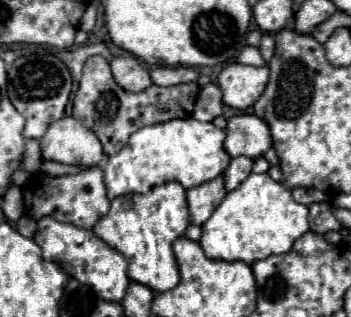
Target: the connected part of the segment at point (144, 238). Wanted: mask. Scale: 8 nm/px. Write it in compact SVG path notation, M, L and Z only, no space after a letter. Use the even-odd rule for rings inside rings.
M167 182L145 194L125 194L111 200L109 214L95 224L93 232L127 258L131 280L149 286L153 292L167 292L181 280L171 244L185 234L187 226L189 210L185 188L181 188L179 182Z

